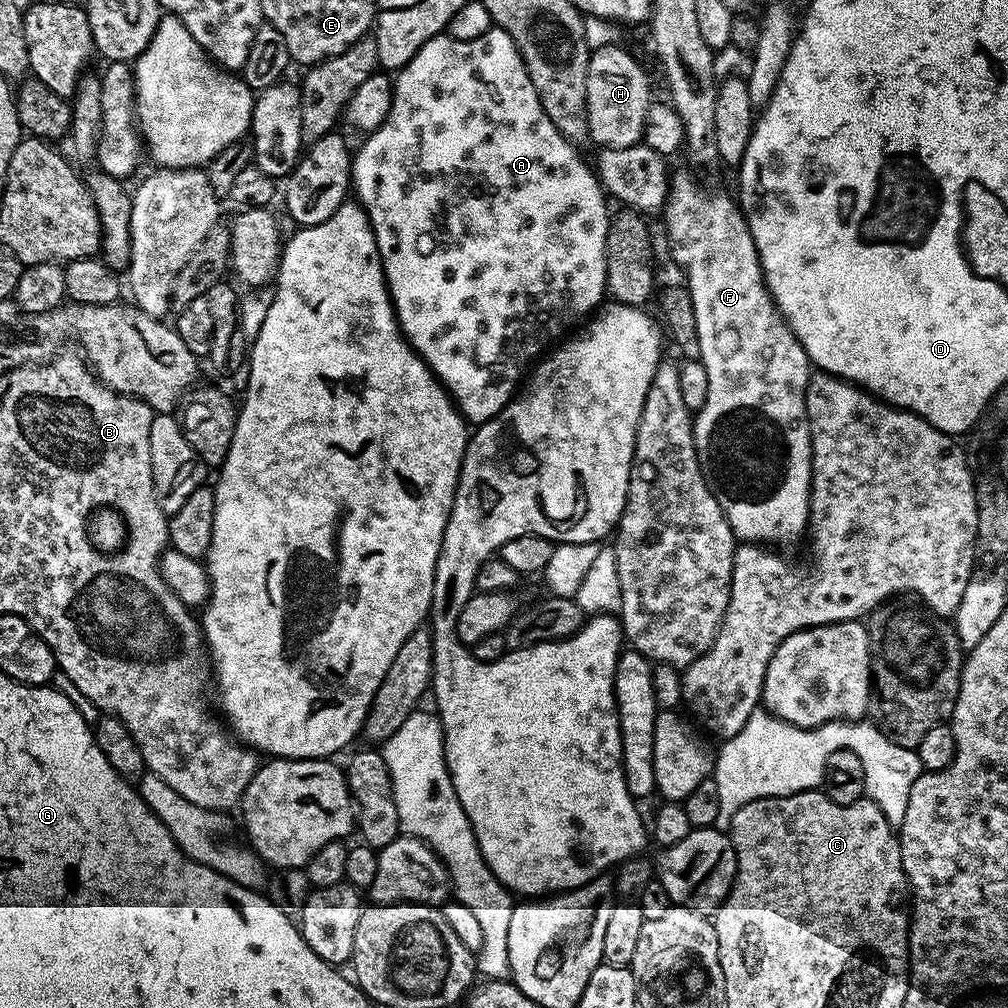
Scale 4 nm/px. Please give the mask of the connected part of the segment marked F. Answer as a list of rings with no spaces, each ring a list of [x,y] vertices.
[[[688,172],[671,173],[662,219],[668,240],[672,243],[672,256],[684,271],[683,279],[694,302],[699,363],[708,376],[704,407],[695,413],[692,426],[696,457],[737,541],[763,542],[788,548],[805,539],[808,530],[812,431],[808,425],[804,391],[808,385],[810,361],[768,293],[754,238],[737,201],[733,197],[731,200],[724,192],[703,188],[691,176],[693,173]]]

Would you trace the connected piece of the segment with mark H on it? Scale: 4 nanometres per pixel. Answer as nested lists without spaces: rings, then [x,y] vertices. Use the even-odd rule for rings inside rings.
[[[620,42],[591,49],[586,70],[586,110],[591,143],[600,148],[625,148],[644,139],[646,110],[654,103],[644,68]]]

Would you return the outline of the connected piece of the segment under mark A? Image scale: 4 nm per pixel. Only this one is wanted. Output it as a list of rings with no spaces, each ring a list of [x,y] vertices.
[[[495,26],[482,34],[482,38],[473,40],[456,40],[447,34],[430,38],[430,42],[426,42],[422,50],[418,50],[418,54],[410,58],[408,65],[395,73],[390,114],[386,122],[382,122],[382,126],[367,133],[363,140],[364,145],[355,149],[352,158],[352,188],[355,199],[367,212],[368,221],[374,230],[376,249],[384,267],[384,280],[388,284],[388,293],[392,296],[396,321],[400,324],[408,345],[426,361],[428,369],[447,390],[452,403],[460,409],[460,415],[465,421],[472,426],[485,424],[513,399],[515,392],[512,391],[521,387],[530,365],[549,347],[547,344],[555,336],[563,337],[563,332],[579,316],[587,317],[597,307],[595,304],[600,299],[605,299],[604,251],[610,219],[606,193],[589,161],[587,164],[576,153],[577,145],[562,135],[546,110],[542,110],[538,90],[534,90],[534,82],[530,82],[530,74],[519,50],[514,46],[514,38],[510,38],[506,30]]]

